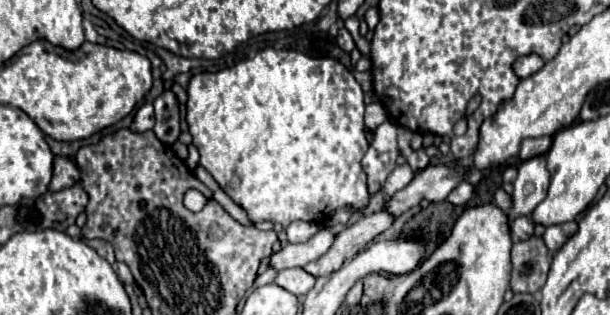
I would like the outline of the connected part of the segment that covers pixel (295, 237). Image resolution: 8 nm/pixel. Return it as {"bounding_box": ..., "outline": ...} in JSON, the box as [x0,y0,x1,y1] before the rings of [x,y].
{"bounding_box":[286,222,320,244],"outline":[[[292,222],[292,224],[286,228],[288,242],[290,242],[290,244],[308,242],[318,230],[320,230],[320,226],[314,224],[314,222]]]}

